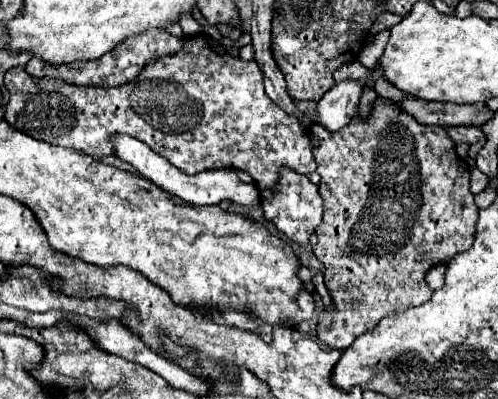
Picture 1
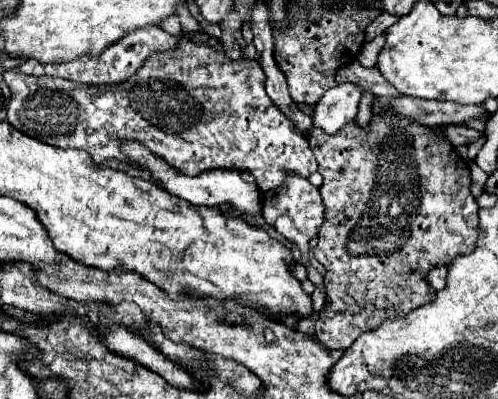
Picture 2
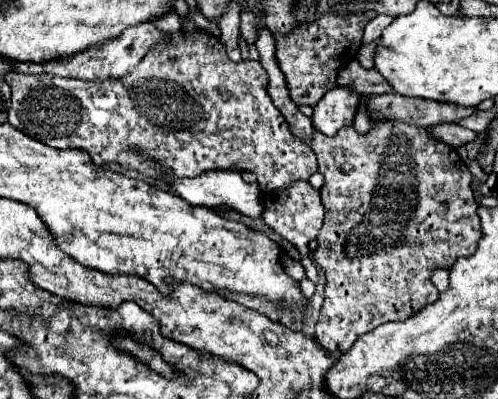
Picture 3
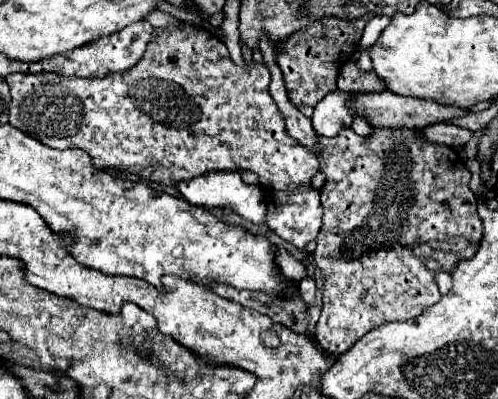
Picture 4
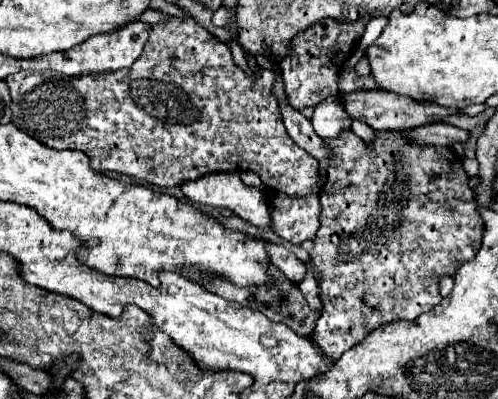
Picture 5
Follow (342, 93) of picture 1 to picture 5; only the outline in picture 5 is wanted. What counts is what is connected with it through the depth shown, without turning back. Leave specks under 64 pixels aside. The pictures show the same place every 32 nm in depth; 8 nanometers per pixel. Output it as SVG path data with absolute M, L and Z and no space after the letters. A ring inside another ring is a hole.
M328 96L324 102L320 102L314 108L312 126L314 126L316 134L324 140L340 136L340 132L350 128L350 124L352 124L352 120L348 118L346 110L340 106L338 96Z

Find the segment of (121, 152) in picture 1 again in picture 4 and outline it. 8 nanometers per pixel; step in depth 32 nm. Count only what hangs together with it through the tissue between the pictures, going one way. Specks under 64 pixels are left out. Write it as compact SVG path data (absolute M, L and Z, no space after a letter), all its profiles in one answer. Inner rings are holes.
M208 172L204 176L198 176L194 180L182 180L176 184L180 194L194 206L208 206L208 208L232 208L242 218L264 224L266 216L266 198L260 186L248 186L242 182L238 172Z

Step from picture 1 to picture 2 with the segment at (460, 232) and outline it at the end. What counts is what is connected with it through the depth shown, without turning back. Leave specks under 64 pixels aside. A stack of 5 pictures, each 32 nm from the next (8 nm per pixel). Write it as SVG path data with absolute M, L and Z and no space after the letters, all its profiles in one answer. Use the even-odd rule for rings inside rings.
M380 112L370 120L368 130L360 130L354 122L340 128L340 132L336 132L334 136L328 136L320 128L314 128L312 134L310 134L310 148L312 148L312 152L318 160L318 172L324 176L324 184L320 186L320 194L322 194L322 202L324 202L324 208L326 208L324 224L318 232L318 246L312 250L314 258L326 268L326 274L324 274L326 304L320 310L320 318L318 318L318 324L316 324L316 338L326 348L348 350L360 334L364 334L368 330L374 330L380 322L384 322L388 318L406 316L412 308L420 308L420 306L428 304L430 300L434 300L436 290L426 280L428 272L436 266L450 266L450 262L456 256L468 254L468 252L472 252L472 248L476 248L476 240L478 240L478 204L476 204L476 200L470 192L470 182L472 180L470 180L468 164L456 154L454 146L450 142L446 142L444 136L436 128L424 128L424 126L412 122L412 120L396 118L396 116L390 116L386 112Z

